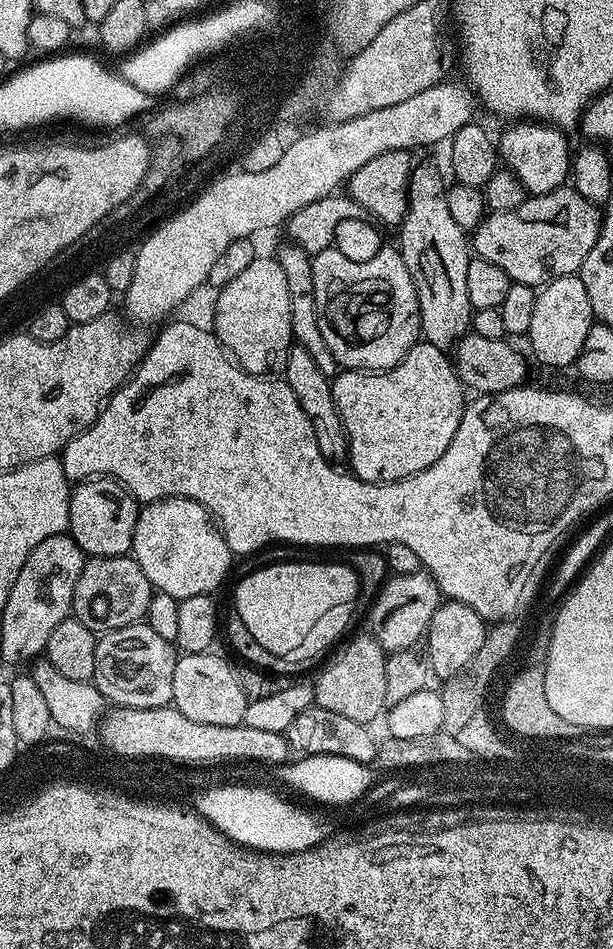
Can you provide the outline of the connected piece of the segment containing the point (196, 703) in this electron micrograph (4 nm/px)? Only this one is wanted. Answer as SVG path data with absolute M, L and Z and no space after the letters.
M212 650L189 652L177 659L172 704L193 722L206 722L206 726L238 726L244 723L248 699L236 677L236 668L214 653Z

